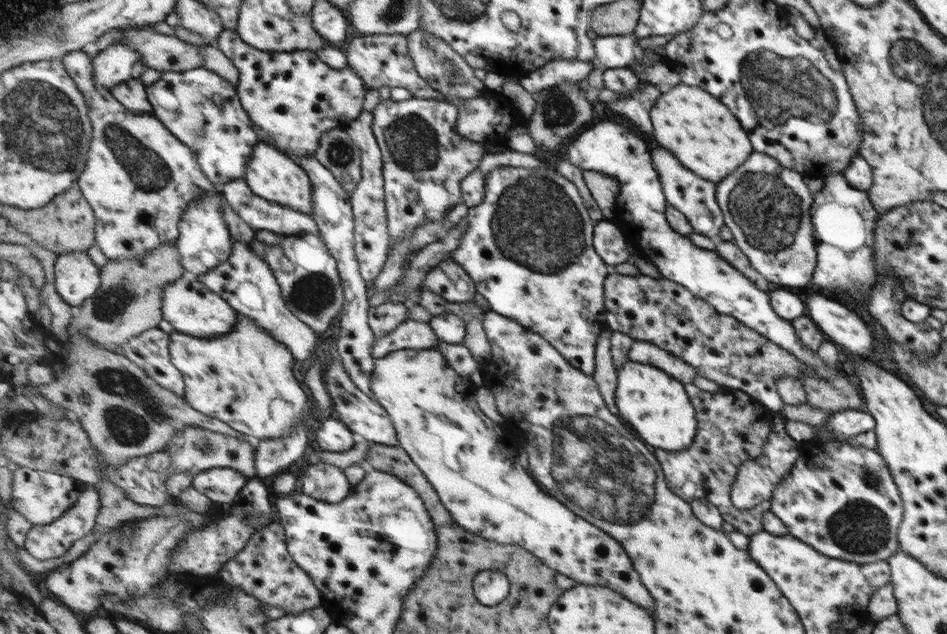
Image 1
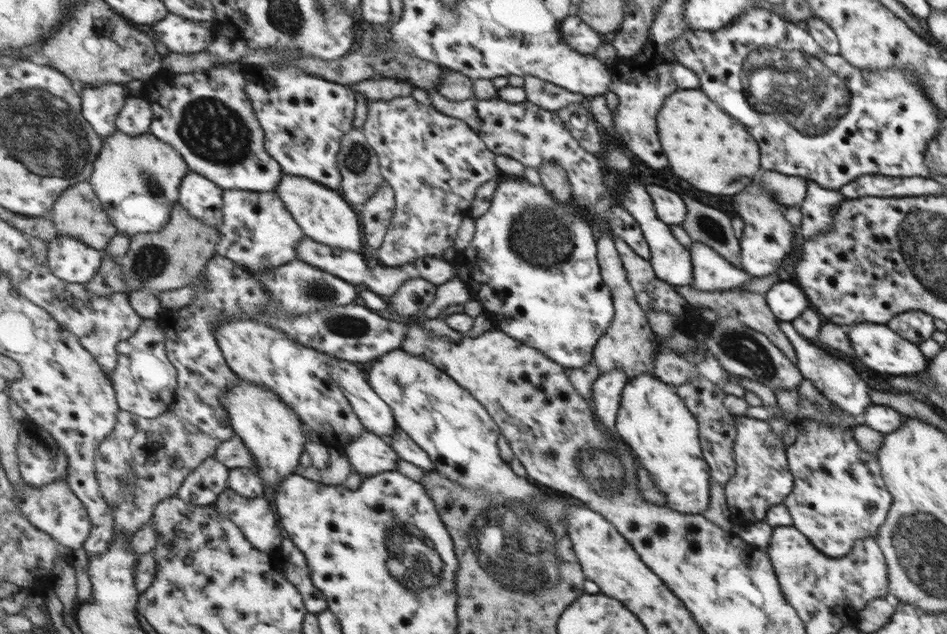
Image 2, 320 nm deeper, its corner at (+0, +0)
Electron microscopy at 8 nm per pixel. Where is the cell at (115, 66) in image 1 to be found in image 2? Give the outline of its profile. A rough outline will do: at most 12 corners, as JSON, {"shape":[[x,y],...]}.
{"shape":[[114,82],[83,88],[83,114],[103,140],[128,96]]}

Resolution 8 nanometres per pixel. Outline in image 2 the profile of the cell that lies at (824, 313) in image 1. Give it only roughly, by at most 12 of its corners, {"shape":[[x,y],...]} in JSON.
{"shape":[[881,324],[845,327],[857,357],[879,374],[911,375],[928,359]]}

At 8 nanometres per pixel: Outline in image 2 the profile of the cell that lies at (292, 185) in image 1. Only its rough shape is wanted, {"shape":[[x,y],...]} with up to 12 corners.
{"shape":[[283,174],[275,192],[307,237],[361,252],[359,215],[340,190]]}

